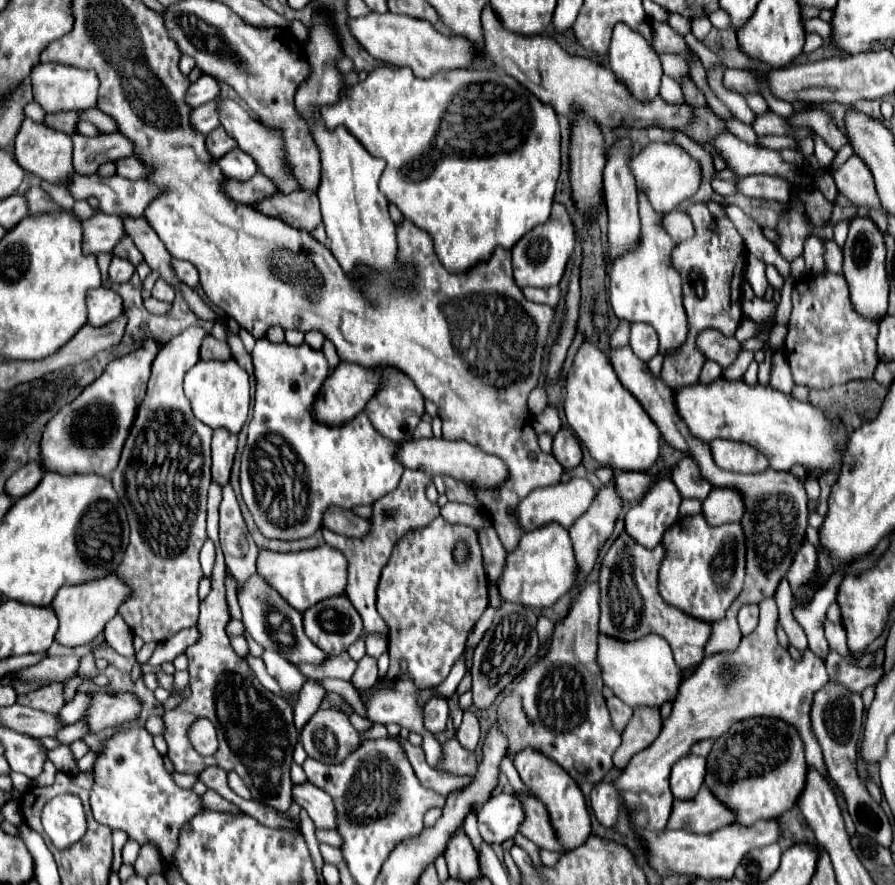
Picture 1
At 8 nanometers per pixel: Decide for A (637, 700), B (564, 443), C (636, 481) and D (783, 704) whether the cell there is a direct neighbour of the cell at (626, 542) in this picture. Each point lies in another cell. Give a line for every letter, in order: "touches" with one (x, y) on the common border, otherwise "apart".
A: touches (643, 638)
B: apart
C: apart
D: touches (699, 663)

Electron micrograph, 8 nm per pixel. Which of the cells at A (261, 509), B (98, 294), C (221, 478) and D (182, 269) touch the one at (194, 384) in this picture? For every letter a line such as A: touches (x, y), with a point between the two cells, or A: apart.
A: touches (249, 414)
B: apart
C: touches (226, 430)
D: apart

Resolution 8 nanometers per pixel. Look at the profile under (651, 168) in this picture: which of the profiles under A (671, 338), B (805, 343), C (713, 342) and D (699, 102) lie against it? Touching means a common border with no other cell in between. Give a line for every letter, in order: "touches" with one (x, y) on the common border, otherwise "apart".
A: touches (650, 203)
B: apart
C: apart
D: apart

